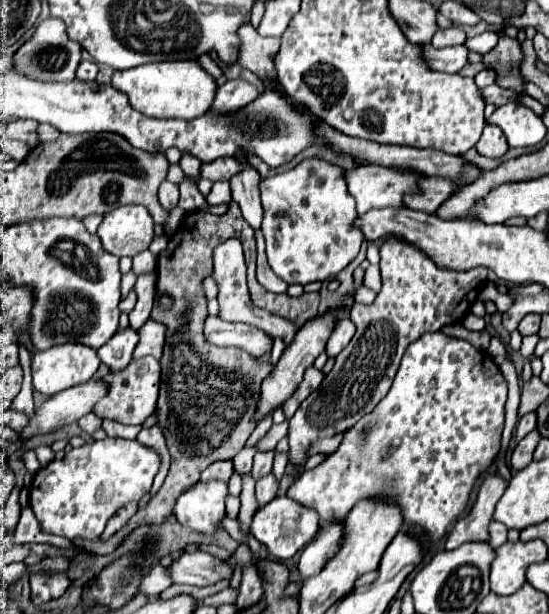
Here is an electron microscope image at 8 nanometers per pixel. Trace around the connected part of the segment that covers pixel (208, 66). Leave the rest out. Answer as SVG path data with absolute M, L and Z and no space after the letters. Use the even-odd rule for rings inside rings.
M203 54L203 56L201 56L197 62L199 62L199 66L201 66L205 72L209 72L213 78L219 78L219 76L223 76L221 68L217 66L217 62L213 62L213 60L209 58L209 54L207 54L207 56Z

